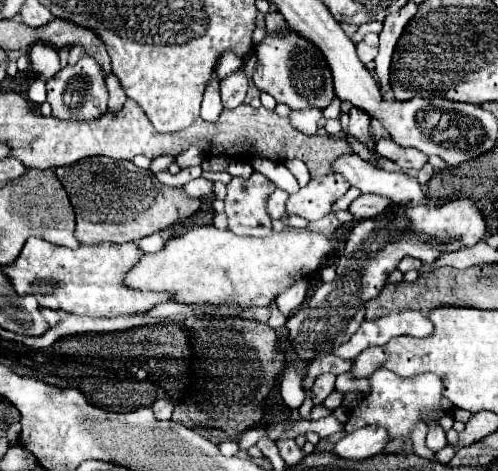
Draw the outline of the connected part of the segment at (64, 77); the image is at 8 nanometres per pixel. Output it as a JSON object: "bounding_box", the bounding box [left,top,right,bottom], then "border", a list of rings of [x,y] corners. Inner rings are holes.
{"bounding_box":[46,54,108,120],"border":[[[84,54],[76,66],[62,68],[54,78],[46,82],[48,104],[52,106],[52,116],[60,120],[96,120],[106,114],[108,90],[104,84],[102,68],[94,58]]]}

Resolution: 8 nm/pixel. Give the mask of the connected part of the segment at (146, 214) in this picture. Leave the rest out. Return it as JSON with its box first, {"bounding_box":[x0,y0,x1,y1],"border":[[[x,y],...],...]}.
{"bounding_box":[54,156,200,244],"border":[[[96,156],[56,168],[54,172],[76,212],[76,240],[80,244],[136,242],[192,216],[200,208],[200,200],[184,194],[184,188],[160,184],[150,170],[142,170],[130,160]]]}

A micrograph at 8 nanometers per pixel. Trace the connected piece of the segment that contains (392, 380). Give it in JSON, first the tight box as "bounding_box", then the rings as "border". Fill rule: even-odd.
{"bounding_box":[344,370,442,454],"border":[[[376,370],[370,378],[372,392],[362,398],[362,402],[350,412],[350,420],[346,422],[344,430],[354,432],[360,426],[370,426],[370,424],[380,424],[390,432],[390,438],[404,438],[404,454],[412,452],[412,442],[410,442],[410,432],[416,422],[420,422],[422,414],[428,416],[440,416],[438,406],[442,400],[442,380],[436,378],[434,374],[418,374],[410,378],[396,376],[390,370]]]}

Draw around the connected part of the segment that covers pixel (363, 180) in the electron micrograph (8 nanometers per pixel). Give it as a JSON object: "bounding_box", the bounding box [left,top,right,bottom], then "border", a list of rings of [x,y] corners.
{"bounding_box":[332,154,428,204],"border":[[[344,154],[336,158],[332,162],[332,172],[342,174],[350,182],[350,186],[358,188],[364,194],[380,194],[390,198],[394,204],[428,204],[426,192],[416,178],[378,170],[364,162],[358,154]]]}

